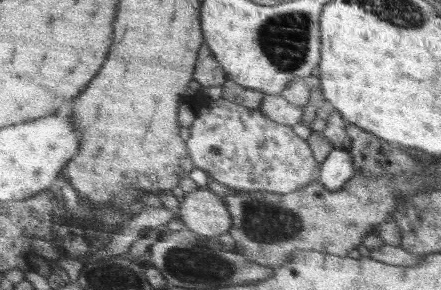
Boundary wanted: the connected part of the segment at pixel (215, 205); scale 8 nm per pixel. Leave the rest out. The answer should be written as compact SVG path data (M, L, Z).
M207 187L186 194L180 216L186 228L206 237L218 237L232 227L232 218L223 197Z

